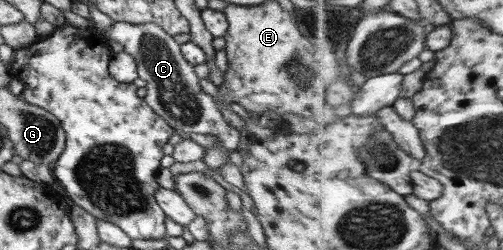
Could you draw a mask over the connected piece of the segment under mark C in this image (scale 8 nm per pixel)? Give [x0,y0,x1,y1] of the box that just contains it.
[101,22,239,150]

